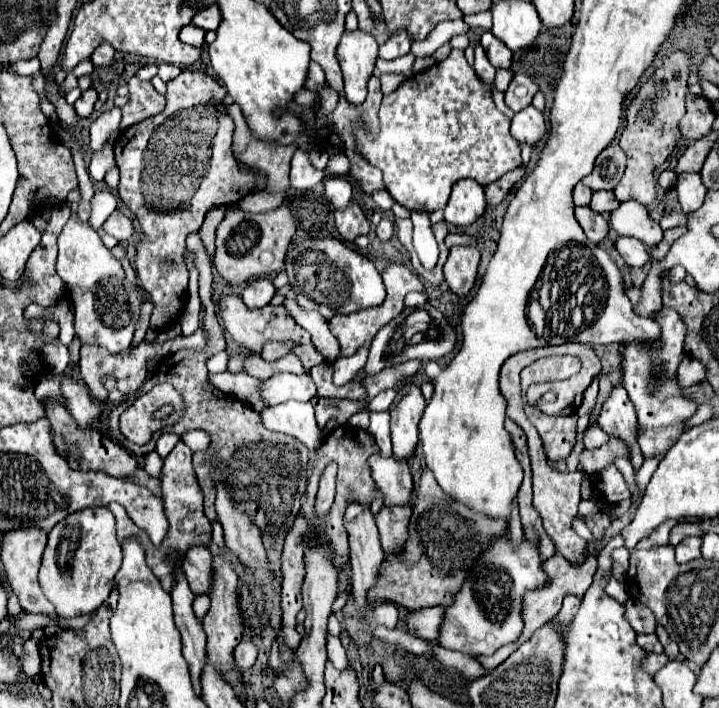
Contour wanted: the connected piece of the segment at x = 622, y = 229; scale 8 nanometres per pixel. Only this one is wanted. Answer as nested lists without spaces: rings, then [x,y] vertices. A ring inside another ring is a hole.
[[[639,201],[621,203],[619,209],[611,213],[609,223],[619,235],[635,237],[647,247],[655,247],[663,239],[663,229],[649,217],[647,209]]]

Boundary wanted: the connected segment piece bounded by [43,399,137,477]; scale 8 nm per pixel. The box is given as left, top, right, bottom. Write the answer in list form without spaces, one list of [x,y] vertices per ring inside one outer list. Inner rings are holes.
[[[47,399],[43,401],[45,409],[47,409],[47,419],[51,423],[53,429],[53,441],[59,449],[59,455],[69,463],[69,467],[73,469],[91,469],[91,471],[103,471],[107,475],[115,475],[115,477],[131,477],[137,471],[137,461],[117,443],[113,443],[109,437],[105,437],[103,433],[87,427],[81,429],[77,425],[77,421],[71,417],[71,413],[61,407],[59,403]]]

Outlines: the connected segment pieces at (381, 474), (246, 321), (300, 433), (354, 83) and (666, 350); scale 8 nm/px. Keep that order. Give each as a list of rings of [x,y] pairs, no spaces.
[[[379,453],[371,457],[371,477],[383,495],[383,505],[409,505],[413,479],[407,461],[395,457],[383,459]]]
[[[237,295],[223,297],[219,305],[221,305],[221,319],[225,321],[223,327],[235,339],[235,343],[239,343],[241,347],[245,347],[247,351],[259,355],[261,349],[263,349],[263,345],[269,343],[269,341],[293,341],[293,351],[291,353],[295,353],[301,359],[301,363],[303,363],[303,367],[307,371],[311,371],[311,367],[315,367],[315,365],[325,363],[323,355],[315,351],[309,333],[295,323],[295,319],[289,315],[289,311],[283,305],[279,305],[279,307],[267,305],[263,309],[249,309],[243,303],[243,299],[237,297]]]
[[[287,401],[275,407],[267,407],[261,413],[263,425],[271,431],[287,433],[307,445],[311,451],[323,439],[323,431],[315,421],[315,411],[311,403],[301,401]]]
[[[353,31],[341,37],[337,59],[345,79],[345,99],[351,105],[361,105],[367,97],[367,81],[373,75],[379,45],[369,33]]]
[[[663,307],[657,313],[655,321],[661,327],[661,339],[655,345],[639,345],[639,343],[627,345],[623,359],[623,385],[637,409],[637,419],[639,419],[637,441],[641,445],[645,459],[665,453],[679,439],[683,423],[697,409],[697,403],[685,399],[677,385],[677,365],[685,357],[683,339],[687,327],[683,325],[683,319],[675,315],[673,309],[667,307]]]

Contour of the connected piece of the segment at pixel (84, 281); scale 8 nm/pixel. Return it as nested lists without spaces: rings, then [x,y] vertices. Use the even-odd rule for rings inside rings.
[[[79,189],[71,191],[67,197],[67,205],[71,205],[73,215],[59,235],[57,257],[57,273],[69,289],[75,317],[75,337],[79,337],[83,345],[99,345],[109,353],[121,353],[131,345],[135,323],[139,319],[139,305],[145,301],[147,293],[135,291],[133,285],[129,285],[119,261],[103,245],[101,237],[89,227],[89,223],[77,221],[77,203]]]

